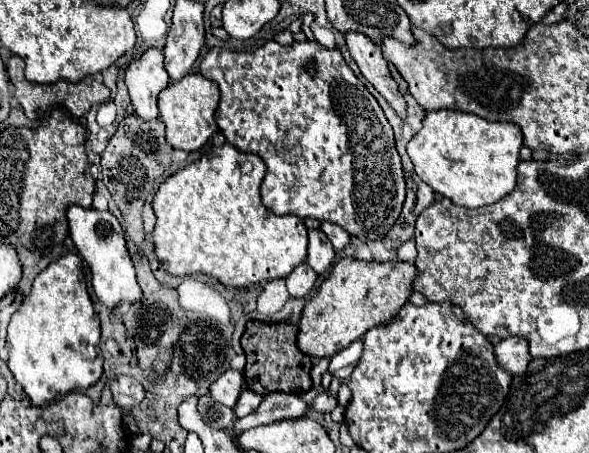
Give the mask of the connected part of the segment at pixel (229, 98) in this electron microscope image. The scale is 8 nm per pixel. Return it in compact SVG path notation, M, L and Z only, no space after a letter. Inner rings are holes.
M309 39L291 45L267 41L249 53L211 47L199 65L199 73L215 81L221 89L215 121L227 143L243 153L255 153L265 161L267 173L261 183L261 201L269 211L331 221L363 241L377 241L387 235L405 199L401 157L395 149L393 129L379 103L355 77L337 47L327 49ZM309 63L313 63L313 75L307 71Z

